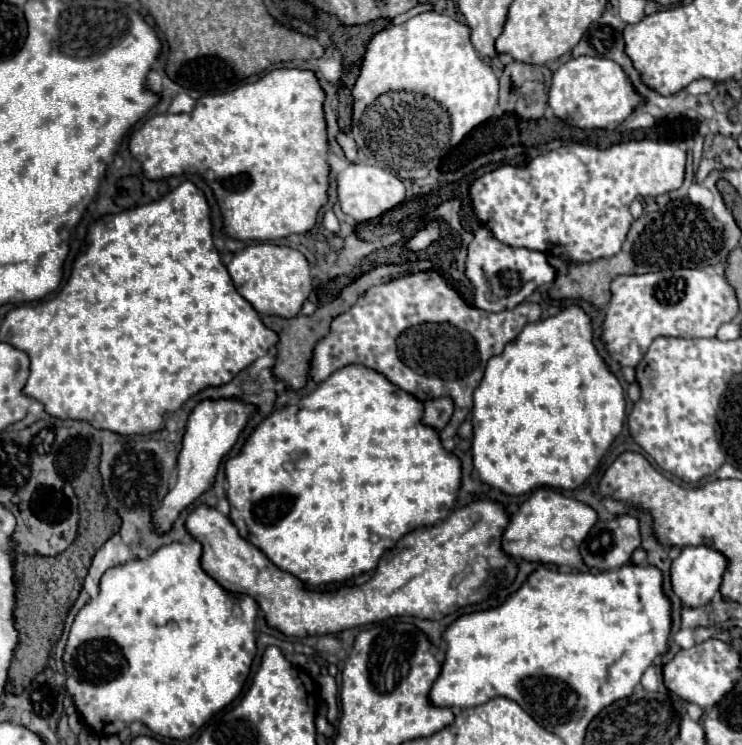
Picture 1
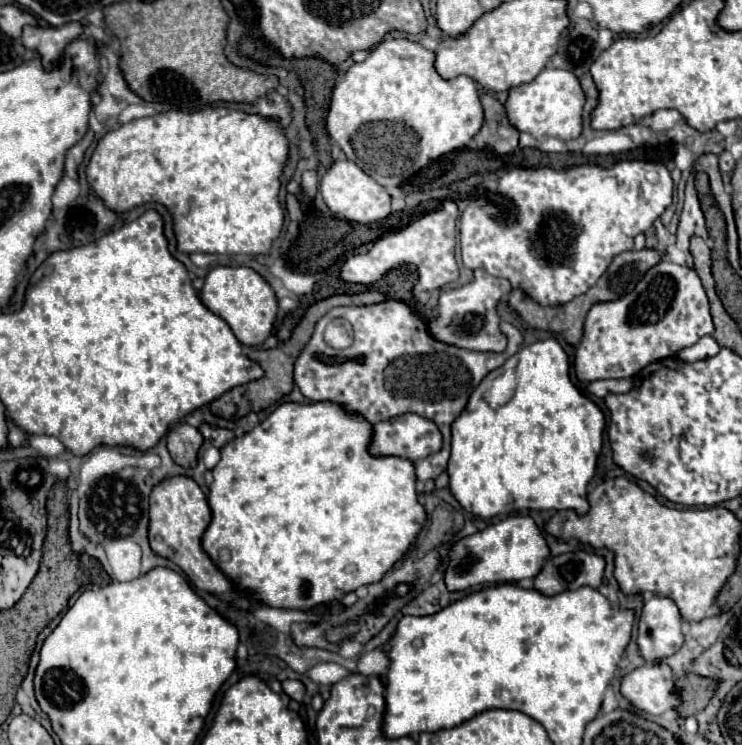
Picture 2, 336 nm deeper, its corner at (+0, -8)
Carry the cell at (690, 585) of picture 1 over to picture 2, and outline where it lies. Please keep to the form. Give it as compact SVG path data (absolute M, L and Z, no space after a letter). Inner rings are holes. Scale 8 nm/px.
M651 596L641 612L637 648L645 662L673 656L683 644L681 616L673 600Z

